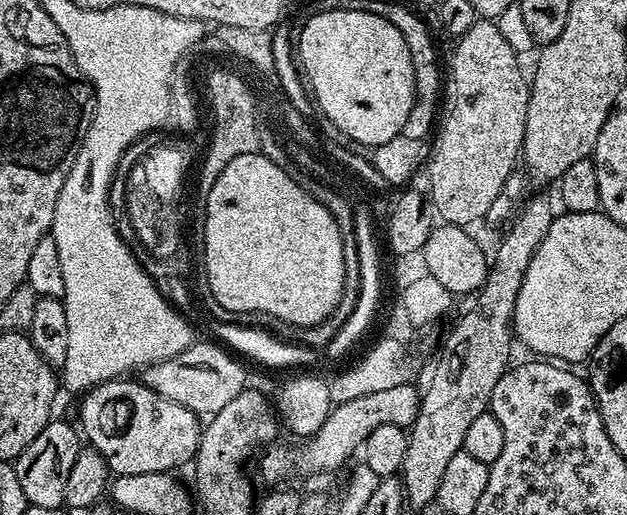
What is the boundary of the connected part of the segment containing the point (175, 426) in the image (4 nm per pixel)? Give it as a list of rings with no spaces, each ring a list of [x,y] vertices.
[[[110,380],[94,386],[80,399],[79,430],[84,441],[107,460],[110,471],[118,474],[176,471],[176,466],[194,461],[203,433],[203,422],[183,404],[151,392],[139,380]]]

